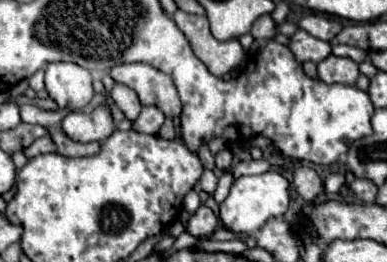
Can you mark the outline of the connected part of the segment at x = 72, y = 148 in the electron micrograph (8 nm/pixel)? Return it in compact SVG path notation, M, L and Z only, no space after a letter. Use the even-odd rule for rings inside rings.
M49 129L49 135L53 137L59 155L65 155L65 157L91 157L91 155L97 155L101 149L99 143L75 143L75 141L71 141L61 129Z

